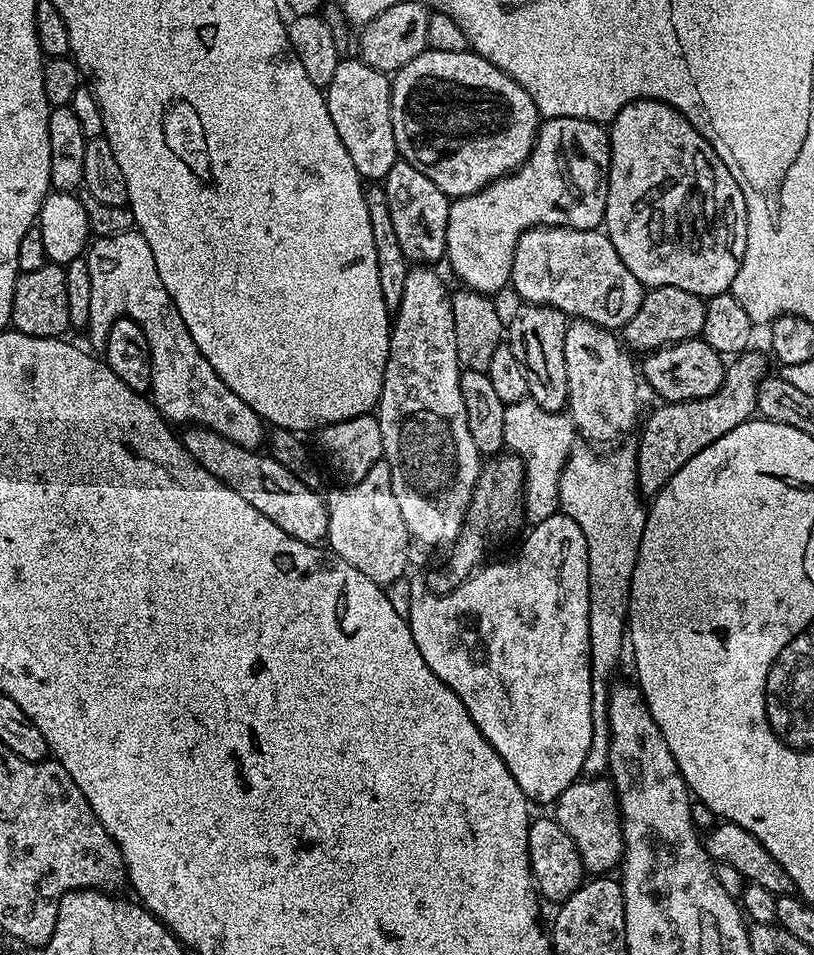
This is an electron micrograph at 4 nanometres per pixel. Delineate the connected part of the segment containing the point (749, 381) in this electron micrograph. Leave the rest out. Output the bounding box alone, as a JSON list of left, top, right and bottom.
[636,350,770,497]

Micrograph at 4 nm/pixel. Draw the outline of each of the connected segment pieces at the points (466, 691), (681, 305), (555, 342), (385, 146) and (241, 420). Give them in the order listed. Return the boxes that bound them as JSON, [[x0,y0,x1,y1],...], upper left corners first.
[[406,514,592,805],[622,286,705,354],[506,302,570,411],[326,58,398,182],[86,230,266,449]]

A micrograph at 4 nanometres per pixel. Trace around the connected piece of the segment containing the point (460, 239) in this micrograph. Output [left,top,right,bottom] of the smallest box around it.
[446,116,612,294]

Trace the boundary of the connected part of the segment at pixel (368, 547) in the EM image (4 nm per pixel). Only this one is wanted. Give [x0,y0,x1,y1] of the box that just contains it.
[326,458,410,586]

